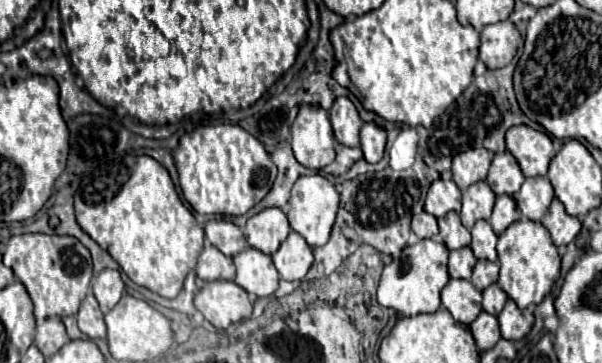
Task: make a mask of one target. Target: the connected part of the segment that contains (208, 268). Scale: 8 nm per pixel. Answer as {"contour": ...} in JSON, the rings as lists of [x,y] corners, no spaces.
{"contour":[[[205,242],[205,248],[197,260],[197,276],[201,280],[233,280],[235,266],[229,256],[219,252],[213,244]]]}

